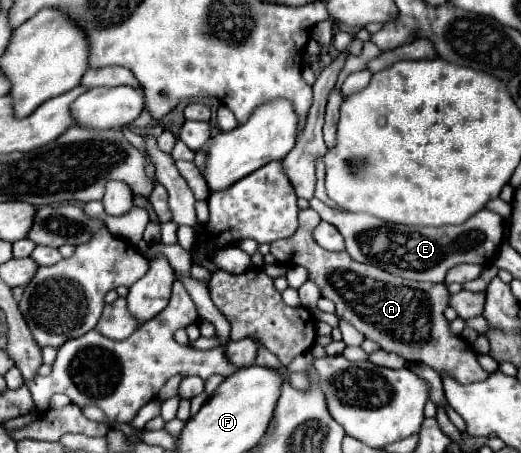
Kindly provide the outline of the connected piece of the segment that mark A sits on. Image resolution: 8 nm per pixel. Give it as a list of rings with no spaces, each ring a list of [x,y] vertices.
[[[311,208],[300,210],[298,220],[297,232],[291,238],[273,242],[271,254],[281,264],[305,266],[309,270],[309,278],[317,282],[323,298],[335,302],[337,316],[351,322],[365,338],[377,342],[383,350],[397,352],[409,362],[427,364],[439,374],[453,374],[453,378],[459,378],[461,384],[489,378],[489,372],[479,366],[471,346],[449,330],[443,310],[449,306],[451,294],[445,284],[397,278],[377,266],[355,262],[347,252],[329,252],[313,238],[313,230],[321,222],[318,213]]]

